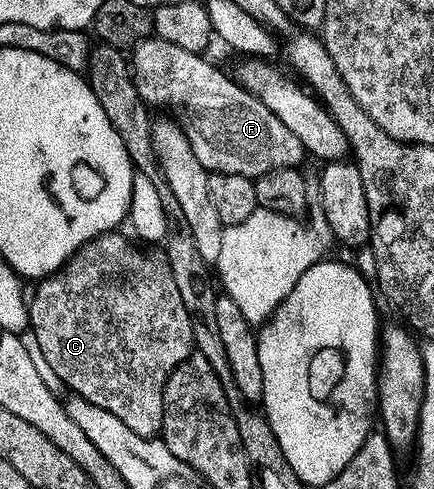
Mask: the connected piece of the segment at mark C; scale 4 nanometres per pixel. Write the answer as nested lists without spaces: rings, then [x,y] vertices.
[[[108,233],[99,235],[96,239],[90,239],[88,243],[75,250],[74,255],[55,272],[48,275],[46,279],[38,280],[35,296],[29,299],[29,329],[37,335],[38,354],[42,362],[47,362],[46,370],[56,375],[67,387],[72,387],[74,394],[80,399],[87,399],[93,405],[113,413],[113,417],[125,421],[133,433],[155,437],[163,429],[163,390],[167,384],[167,378],[193,353],[195,347],[193,329],[190,325],[189,312],[185,309],[184,302],[181,301],[180,290],[177,289],[176,278],[173,277],[173,269],[167,260],[167,255],[163,249],[155,245],[140,245],[138,242],[130,243],[125,236],[120,233]]]

